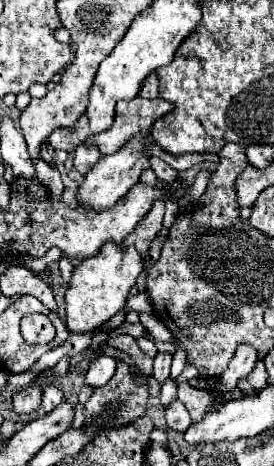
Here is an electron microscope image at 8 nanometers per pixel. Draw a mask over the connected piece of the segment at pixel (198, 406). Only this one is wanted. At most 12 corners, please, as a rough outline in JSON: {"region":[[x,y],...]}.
{"region":[[178,383],[178,399],[194,423],[226,401],[242,399],[238,387],[230,393],[196,389]]}

